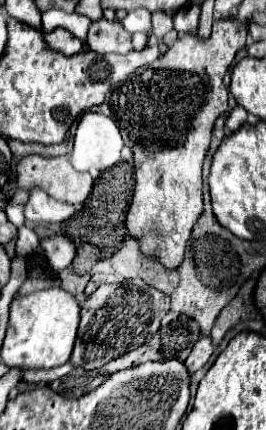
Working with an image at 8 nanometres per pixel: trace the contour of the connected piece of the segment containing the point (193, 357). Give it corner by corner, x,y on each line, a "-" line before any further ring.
200,337
200,341
194,345
194,349
192,349
192,353
188,355
188,359
184,361
186,363
186,367
188,367
188,371
190,373
194,373
194,371
198,371
200,367
204,367
206,363
208,363
208,359
210,359
210,355
212,355
212,343
210,343
210,339
208,337

